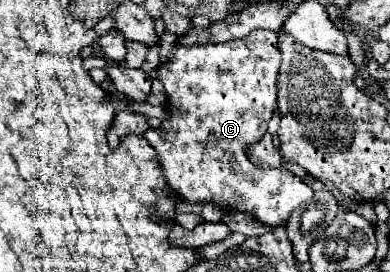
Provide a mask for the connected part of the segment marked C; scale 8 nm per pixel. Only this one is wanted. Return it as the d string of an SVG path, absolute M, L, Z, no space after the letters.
M263 29L251 31L245 39L233 39L229 43L219 45L173 45L169 61L163 67L159 67L159 79L161 83L169 85L165 87L165 91L169 99L177 99L177 103L171 101L167 105L169 119L165 119L159 129L147 129L143 137L149 141L153 149L157 149L165 177L181 199L189 203L215 201L225 209L247 211L259 221L273 227L287 219L299 205L313 199L313 189L287 169L257 167L245 155L245 147L261 139L261 135L267 132L269 119L277 111L275 83L279 63L281 51L277 49L277 33Z

